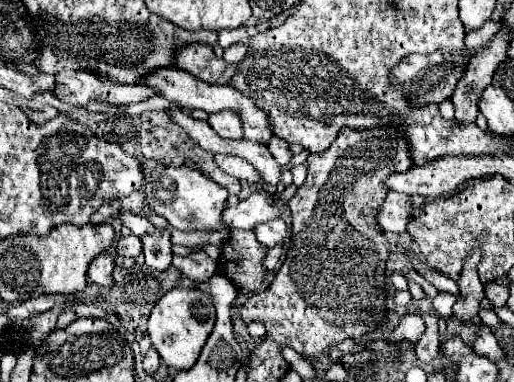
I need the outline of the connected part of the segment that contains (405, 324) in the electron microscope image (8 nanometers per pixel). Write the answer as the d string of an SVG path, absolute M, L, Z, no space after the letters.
M407 313L401 317L399 325L395 327L395 331L389 333L389 341L395 343L395 341L401 341L401 339L407 339L407 341L413 341L417 343L419 337L423 335L425 331L425 323L423 323L423 317L417 315L417 313Z

